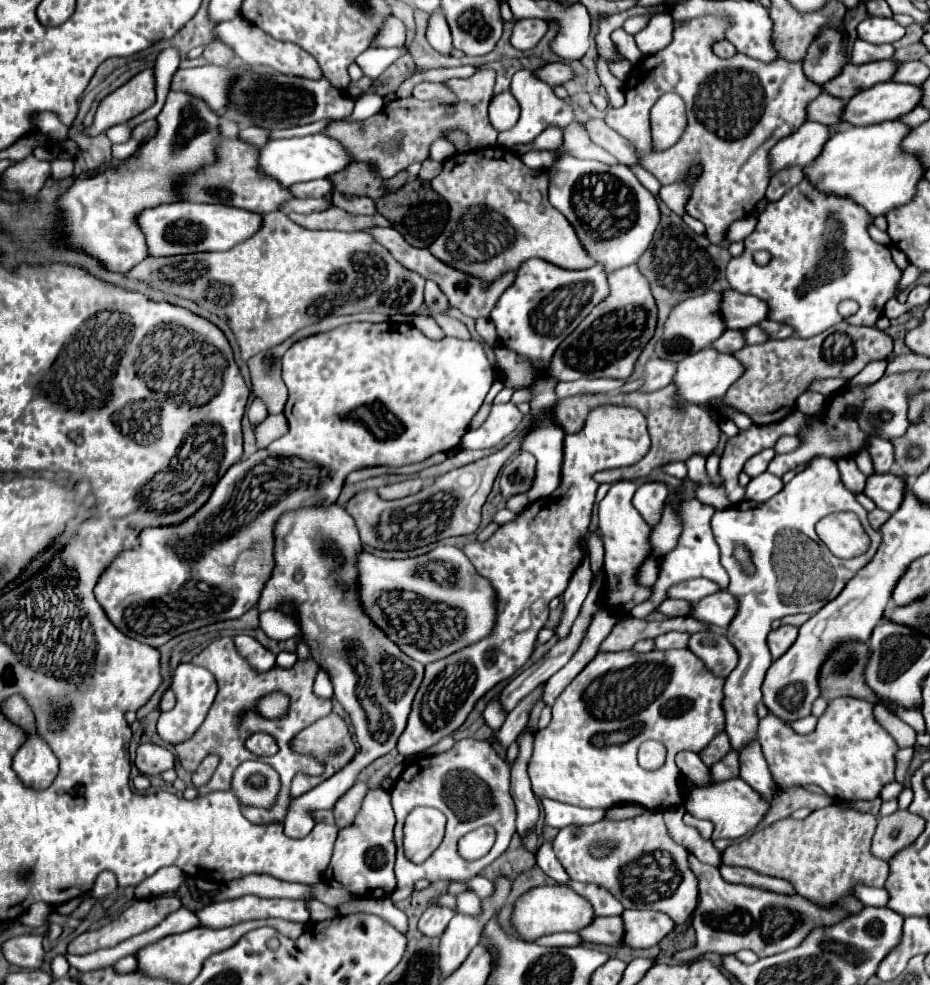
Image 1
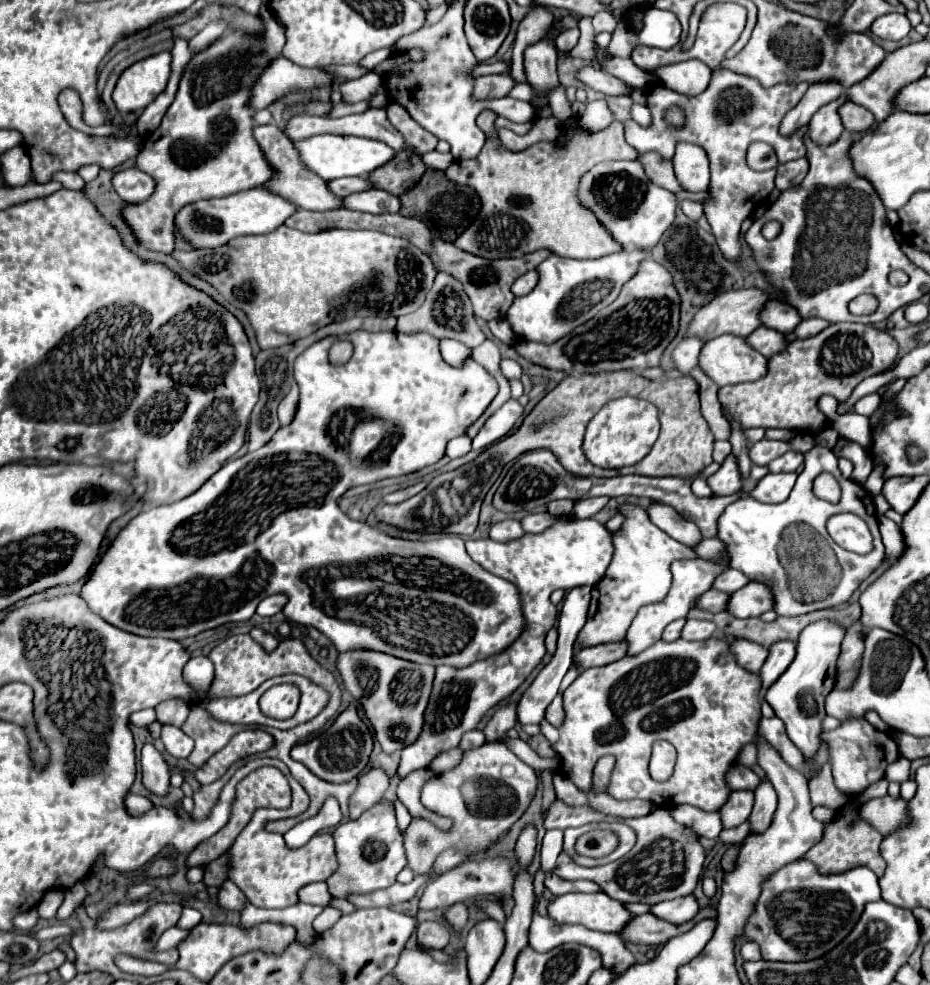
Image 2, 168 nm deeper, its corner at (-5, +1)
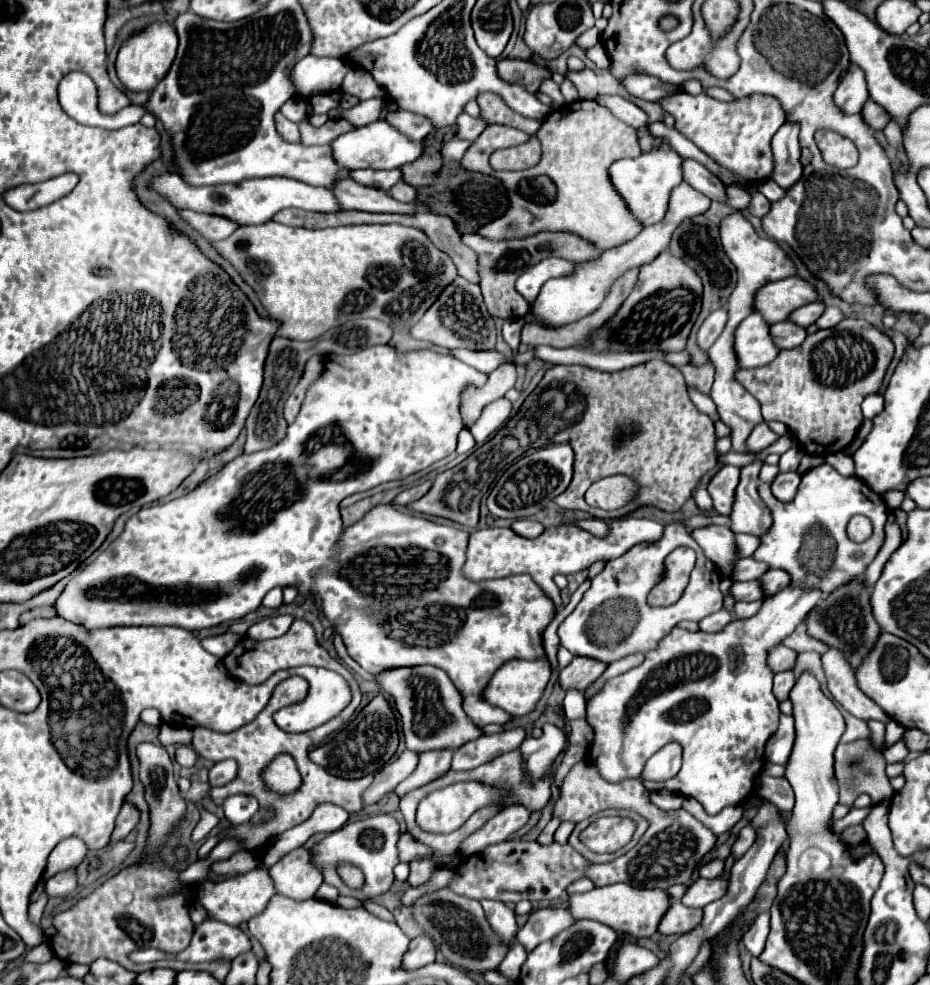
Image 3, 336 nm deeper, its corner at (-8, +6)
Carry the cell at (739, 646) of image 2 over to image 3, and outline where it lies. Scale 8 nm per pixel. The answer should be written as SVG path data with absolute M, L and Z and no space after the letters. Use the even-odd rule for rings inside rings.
M779 645L779 647L773 647L773 649L767 653L767 663L769 663L769 667L777 673L777 671L793 669L795 657L797 657L795 651L787 649L785 645Z

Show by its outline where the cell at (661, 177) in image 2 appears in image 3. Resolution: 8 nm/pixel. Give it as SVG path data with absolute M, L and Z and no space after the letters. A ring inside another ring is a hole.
M683 159L683 181L709 199L725 201L725 183L695 159Z

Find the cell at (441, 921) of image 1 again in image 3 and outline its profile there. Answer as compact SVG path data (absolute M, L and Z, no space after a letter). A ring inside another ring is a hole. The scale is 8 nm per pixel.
M423 933L411 941L409 951L403 957L403 967L407 969L423 967L427 963L433 963L435 955L437 955L437 943L427 933Z

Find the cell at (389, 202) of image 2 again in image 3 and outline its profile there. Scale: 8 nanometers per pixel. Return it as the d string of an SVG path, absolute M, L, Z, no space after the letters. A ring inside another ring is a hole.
M399 181L399 183L395 183L395 187L391 187L391 195L395 195L395 199L399 199L401 203L413 203L417 191L415 191L415 187Z

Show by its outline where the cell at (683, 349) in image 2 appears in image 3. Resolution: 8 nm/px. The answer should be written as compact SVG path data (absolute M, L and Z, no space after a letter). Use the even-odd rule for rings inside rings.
M719 309L719 311L713 311L705 321L703 325L699 327L697 331L697 347L701 351L707 351L715 339L719 337L719 333L723 331L725 327L725 321L727 321L727 311L725 309Z

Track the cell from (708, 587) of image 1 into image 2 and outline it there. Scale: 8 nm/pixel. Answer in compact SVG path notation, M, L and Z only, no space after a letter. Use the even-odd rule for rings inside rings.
M726 568L716 580L714 580L714 588L716 590L722 590L722 592L736 592L740 590L742 586L746 586L750 580L740 572L740 570L734 570L734 568Z

